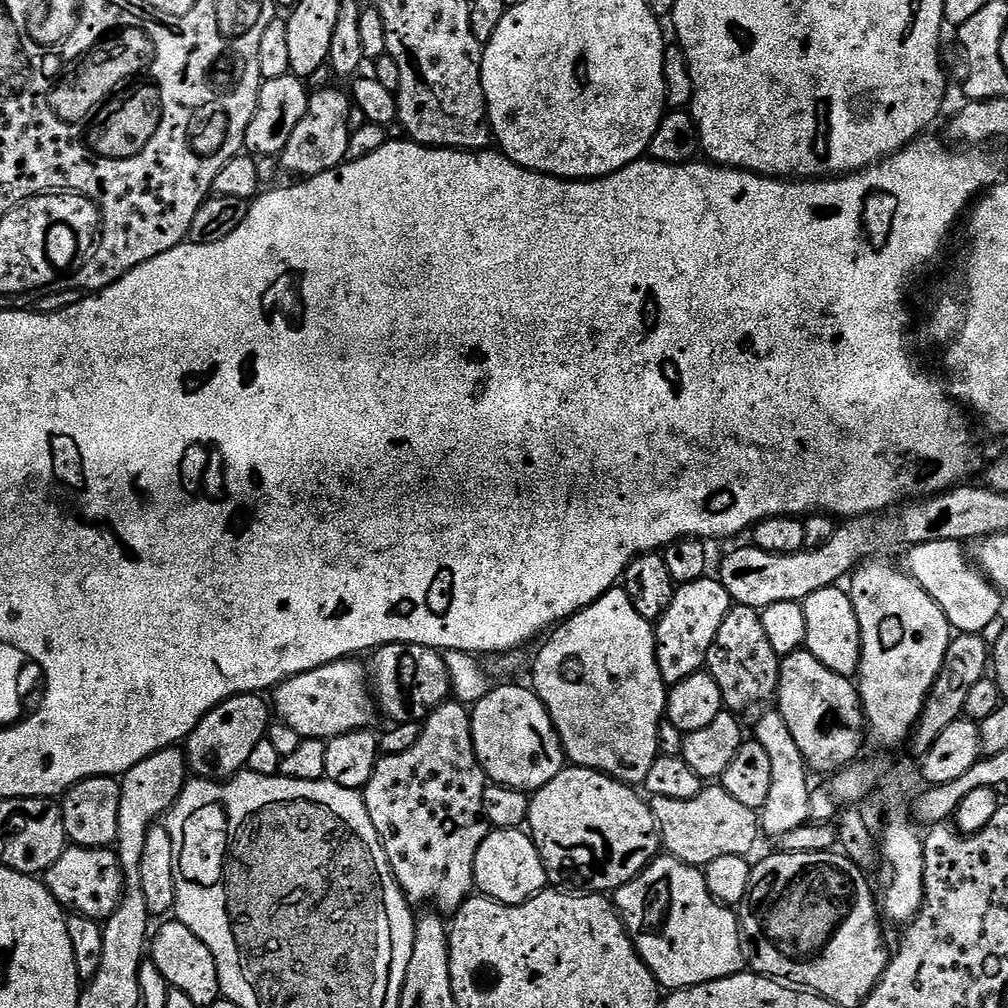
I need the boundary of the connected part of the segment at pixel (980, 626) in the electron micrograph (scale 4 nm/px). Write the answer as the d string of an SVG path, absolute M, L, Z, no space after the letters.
M939 540L913 544L907 549L906 571L912 579L934 598L934 602L944 611L948 624L957 633L987 633L987 628L996 620L1000 612L1001 593L991 580L964 553L965 545L958 540Z

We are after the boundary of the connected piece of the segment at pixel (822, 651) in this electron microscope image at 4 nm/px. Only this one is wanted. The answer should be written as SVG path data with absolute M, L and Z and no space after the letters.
M840 586L814 590L802 603L806 614L806 651L814 654L822 666L834 670L834 674L855 677L860 667L860 627L847 591Z

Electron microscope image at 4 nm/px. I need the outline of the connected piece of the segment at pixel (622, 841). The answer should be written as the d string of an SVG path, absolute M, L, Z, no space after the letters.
M565 766L556 778L533 791L528 802L526 824L546 866L548 883L556 890L579 890L584 894L615 893L662 852L660 832L649 801L635 787L589 768Z

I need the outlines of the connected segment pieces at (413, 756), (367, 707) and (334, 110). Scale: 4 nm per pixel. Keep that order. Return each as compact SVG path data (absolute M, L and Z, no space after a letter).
M459 702L441 704L423 721L420 736L410 750L377 759L374 774L362 790L370 822L374 822L374 830L378 830L388 865L404 897L413 906L428 904L424 906L431 906L440 914L454 914L473 891L474 858L490 831L484 818L486 777L475 756L471 722L465 705Z
M345 658L326 666L318 666L309 672L298 674L289 680L283 680L274 689L274 712L279 723L298 730L305 740L333 740L335 736L362 732L373 727L378 705L370 687L370 672L359 664L359 659Z
M331 86L321 92L313 92L308 97L306 114L294 134L290 134L290 142L286 142L278 163L292 175L292 178L317 176L326 170L336 168L348 160L348 143L352 137L352 128L348 119L354 116L354 105L347 95Z

